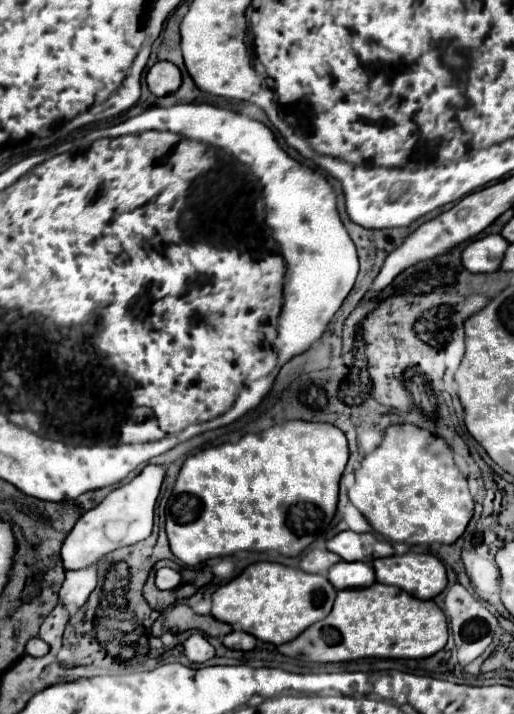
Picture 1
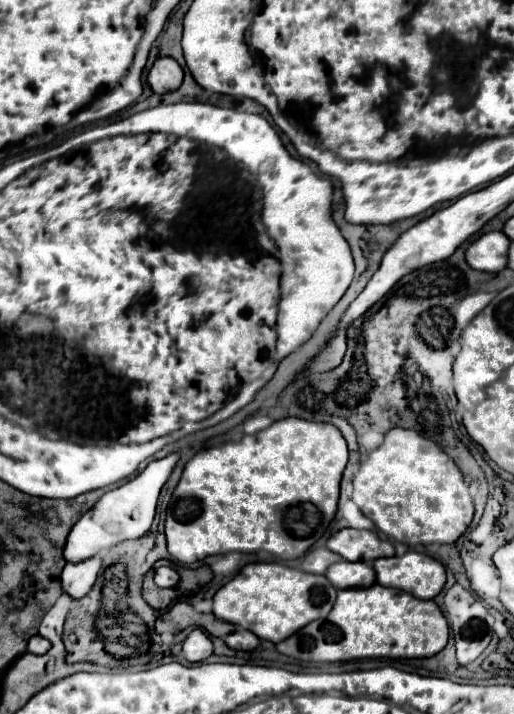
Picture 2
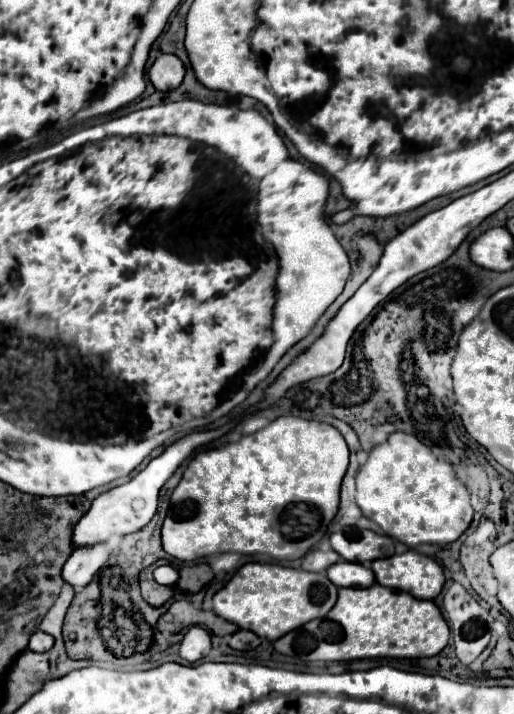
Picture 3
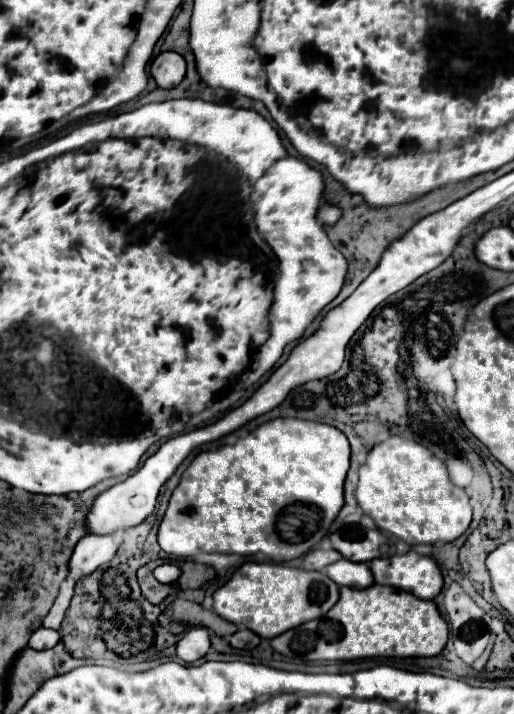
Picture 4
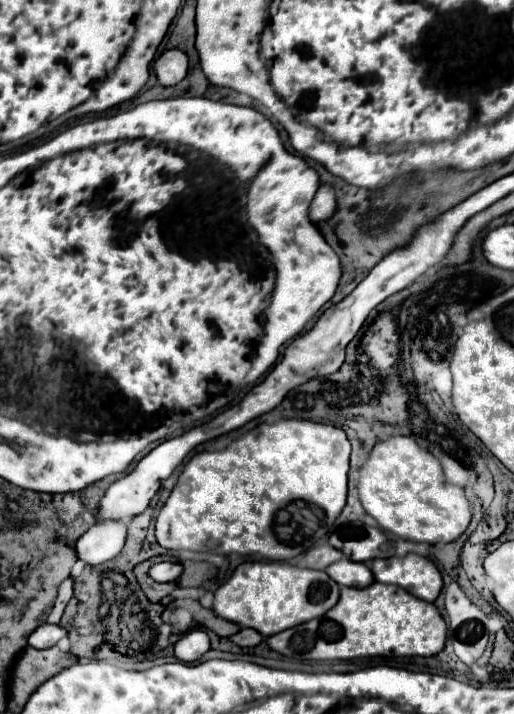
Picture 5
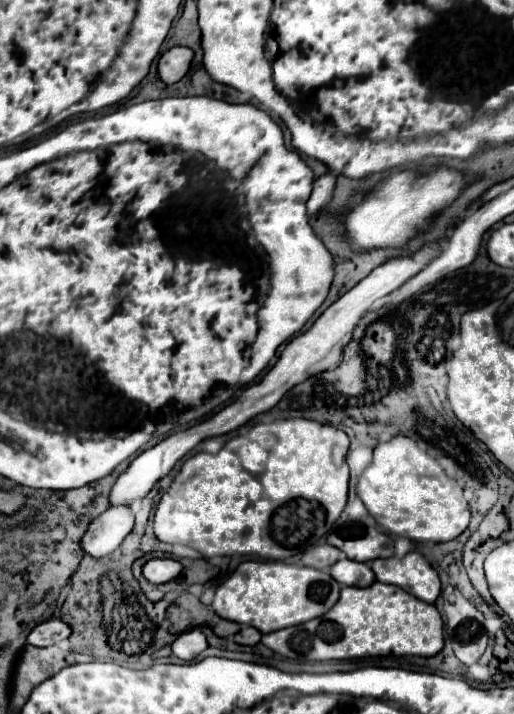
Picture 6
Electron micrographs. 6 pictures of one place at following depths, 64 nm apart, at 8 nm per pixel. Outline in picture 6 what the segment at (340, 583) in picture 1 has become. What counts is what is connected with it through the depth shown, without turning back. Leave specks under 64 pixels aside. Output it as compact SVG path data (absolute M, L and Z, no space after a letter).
M348 558L338 560L338 564L330 568L330 576L342 586L358 586L358 588L366 588L376 580L368 564L348 560Z

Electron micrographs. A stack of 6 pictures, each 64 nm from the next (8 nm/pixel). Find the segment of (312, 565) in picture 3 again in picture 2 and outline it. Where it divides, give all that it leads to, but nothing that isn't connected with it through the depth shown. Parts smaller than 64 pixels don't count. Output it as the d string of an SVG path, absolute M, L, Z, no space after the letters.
M312 548L302 558L302 570L310 572L310 574L324 574L328 570L328 566L332 566L334 562L340 562L340 560L342 560L342 556L330 552L328 548Z

